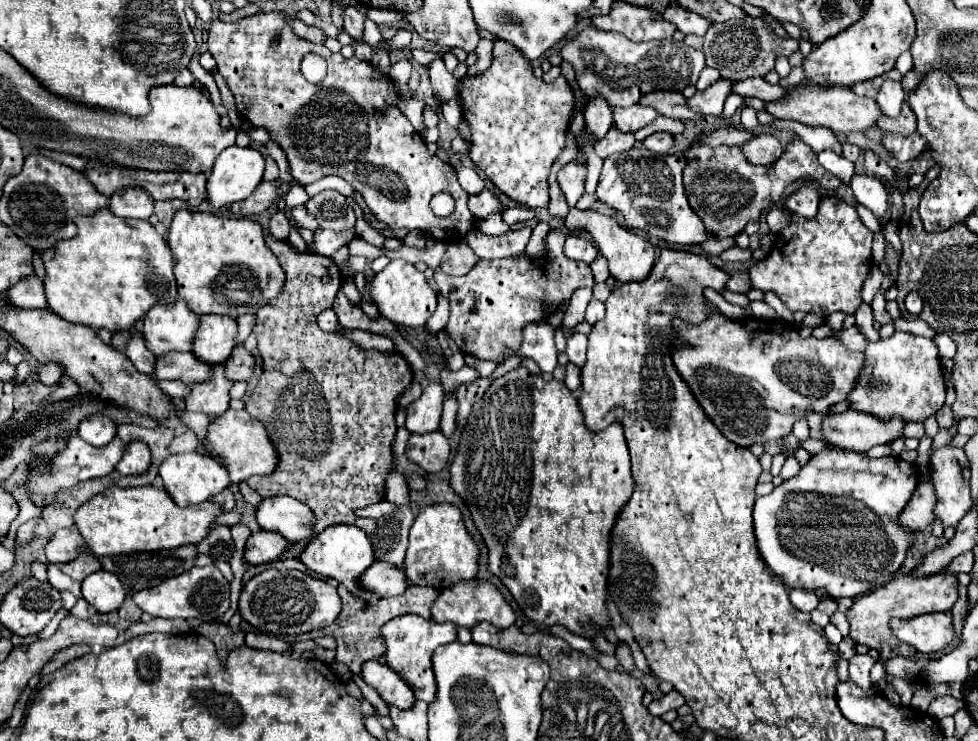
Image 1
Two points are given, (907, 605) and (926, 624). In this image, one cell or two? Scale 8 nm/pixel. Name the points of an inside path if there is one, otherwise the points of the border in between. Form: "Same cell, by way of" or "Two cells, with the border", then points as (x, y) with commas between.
Two cells, with the border (908, 645), (901, 642), (892, 633), (890, 623), (893, 618), (913, 619), (928, 613), (950, 613)

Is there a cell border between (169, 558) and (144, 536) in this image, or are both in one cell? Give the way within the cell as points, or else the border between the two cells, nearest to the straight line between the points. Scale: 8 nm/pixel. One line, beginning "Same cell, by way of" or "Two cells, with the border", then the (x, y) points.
Two cells, with the border (97, 557), (132, 554), (144, 551), (161, 551), (164, 549), (173, 549), (176, 547), (181, 547), (185, 544), (190, 543), (198, 544)

